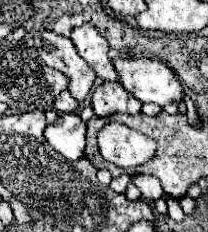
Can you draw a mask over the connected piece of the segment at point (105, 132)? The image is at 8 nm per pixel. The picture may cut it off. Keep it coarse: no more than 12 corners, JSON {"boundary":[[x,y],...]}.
{"boundary":[[107,123],[97,141],[121,169],[145,165],[157,143],[123,123]]}

